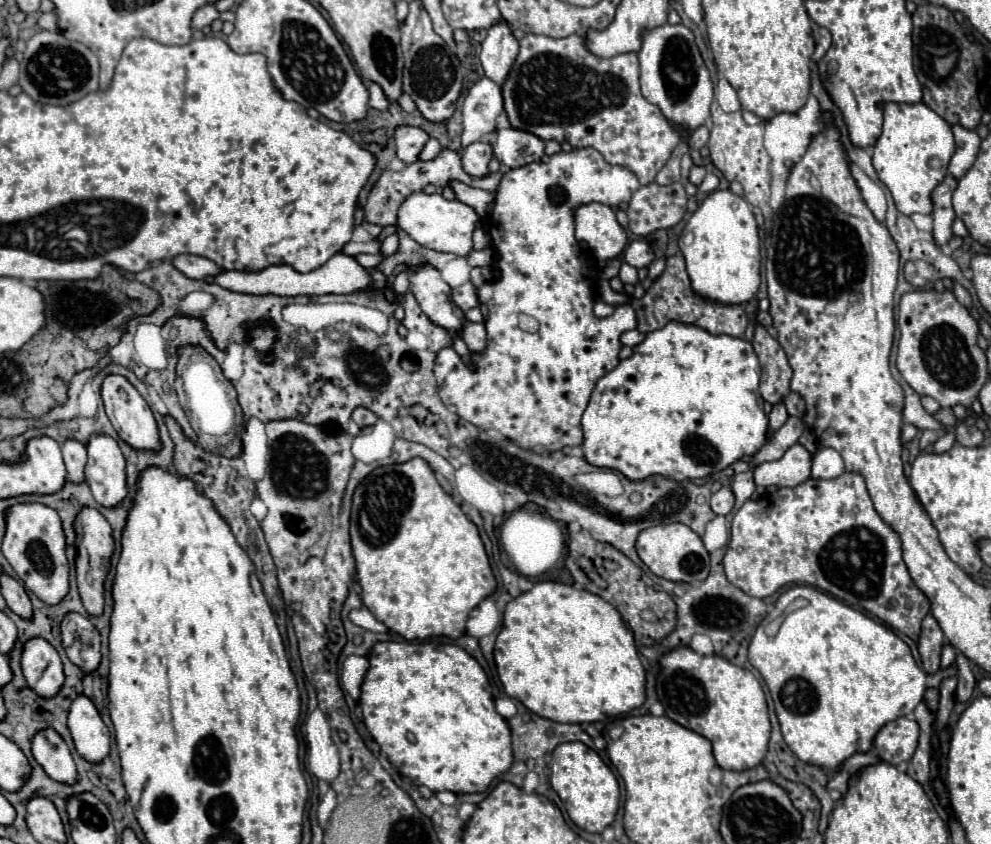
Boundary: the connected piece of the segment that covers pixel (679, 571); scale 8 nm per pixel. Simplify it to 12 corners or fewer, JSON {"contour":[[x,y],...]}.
{"contour":[[683,523],[645,529],[641,561],[667,581],[705,581],[701,537]]}

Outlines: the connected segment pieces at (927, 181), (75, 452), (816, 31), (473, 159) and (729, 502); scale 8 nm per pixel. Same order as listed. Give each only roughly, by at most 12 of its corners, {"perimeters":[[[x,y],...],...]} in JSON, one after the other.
{"perimeters":[[[879,103],[873,167],[903,215],[933,211],[955,153],[925,103]],[[75,439],[61,445],[73,483],[85,479],[87,447]],[[813,23],[813,61],[819,61],[831,47],[831,33]],[[471,143],[463,153],[463,169],[485,177],[493,157],[489,143]],[[729,487],[711,497],[715,515],[727,515],[735,505]]]}

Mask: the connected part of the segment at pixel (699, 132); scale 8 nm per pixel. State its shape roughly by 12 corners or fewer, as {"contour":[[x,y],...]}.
{"contour":[[703,125],[689,137],[691,149],[703,149],[709,141],[709,129]]}

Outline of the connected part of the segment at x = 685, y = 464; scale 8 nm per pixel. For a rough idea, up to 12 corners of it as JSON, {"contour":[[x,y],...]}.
{"contour":[[651,331],[597,381],[583,457],[701,479],[767,443],[749,341]]}

